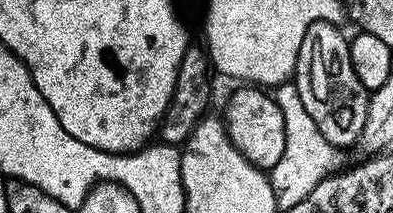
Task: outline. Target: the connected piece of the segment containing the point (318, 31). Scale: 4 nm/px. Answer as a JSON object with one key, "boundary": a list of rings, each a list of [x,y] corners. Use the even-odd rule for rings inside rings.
{"boundary":[[[319,23],[304,35],[292,80],[304,99],[308,115],[312,115],[316,127],[320,127],[320,135],[339,147],[357,146],[364,131],[370,98],[368,90],[356,79],[347,34],[342,34],[336,26],[334,23]]]}

